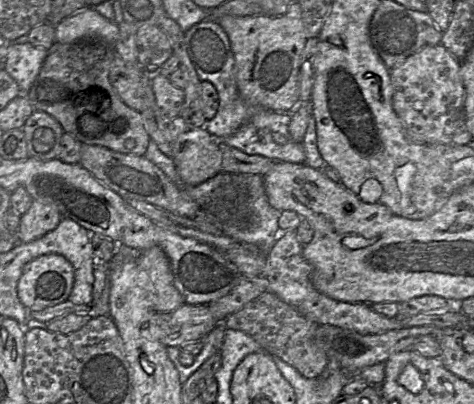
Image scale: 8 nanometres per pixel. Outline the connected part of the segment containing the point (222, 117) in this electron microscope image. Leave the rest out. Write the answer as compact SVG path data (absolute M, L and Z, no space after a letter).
M204 19L203 21L193 25L184 32L184 40L186 51L189 59L201 81L208 81L214 85L218 94L218 109L214 117L206 121L204 128L216 138L225 138L236 132L244 123L249 121L259 110L267 110L264 108L256 108L247 104L240 96L234 73L234 55L231 50L229 38L215 19Z

